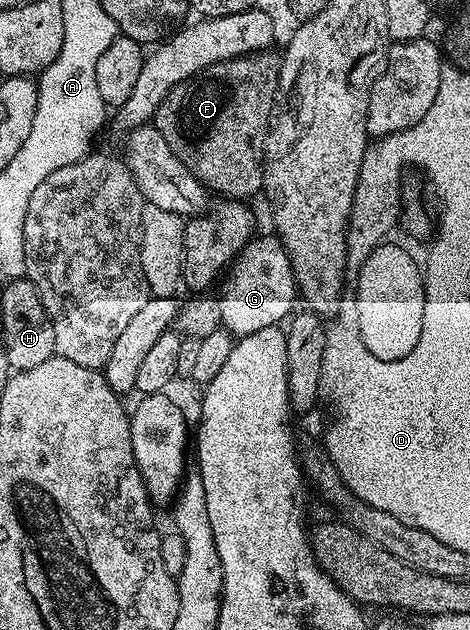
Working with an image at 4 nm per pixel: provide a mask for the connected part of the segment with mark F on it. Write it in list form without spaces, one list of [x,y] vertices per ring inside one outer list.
[[[274,50],[242,55],[229,61],[209,65],[196,75],[178,83],[155,110],[153,126],[169,141],[169,149],[201,180],[208,192],[216,196],[250,200],[250,195],[263,191],[263,157],[267,149],[267,132],[277,111],[279,67],[281,59]]]

